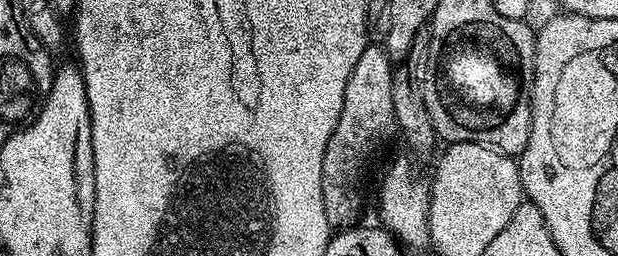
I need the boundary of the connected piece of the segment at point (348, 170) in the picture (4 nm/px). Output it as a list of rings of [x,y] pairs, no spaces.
[[[369,44],[349,74],[341,114],[322,158],[325,216],[332,229],[351,228],[360,221],[361,194],[358,186],[363,168],[379,146],[396,133],[392,100],[394,69],[392,59],[384,49],[380,45]]]

